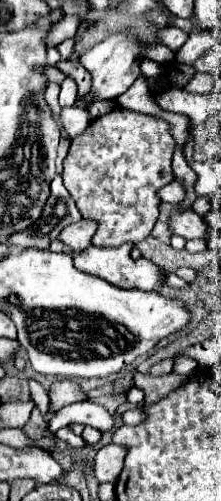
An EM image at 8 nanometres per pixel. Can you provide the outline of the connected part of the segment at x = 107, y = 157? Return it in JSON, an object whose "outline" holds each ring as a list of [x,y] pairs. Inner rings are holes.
{"outline":[[[114,108],[110,114],[90,122],[84,134],[76,136],[70,144],[68,156],[64,158],[64,186],[72,194],[82,218],[94,220],[98,224],[96,234],[92,236],[94,246],[120,246],[124,242],[140,242],[150,236],[158,220],[158,190],[172,182],[172,156],[174,156],[174,136],[170,124],[158,116],[146,116],[126,108]]]}

